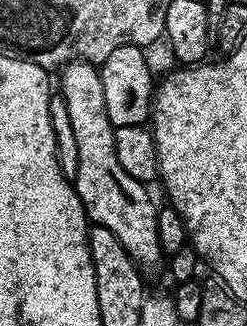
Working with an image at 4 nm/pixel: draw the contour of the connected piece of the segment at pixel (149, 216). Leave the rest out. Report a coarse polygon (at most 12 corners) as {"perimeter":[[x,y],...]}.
{"perimeter":[[99,67],[62,68],[75,192],[140,269],[164,262],[159,207],[117,161]]}

